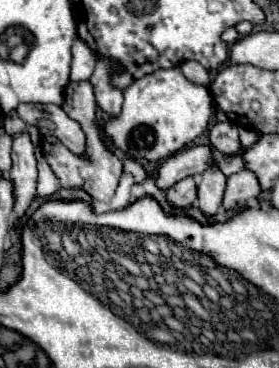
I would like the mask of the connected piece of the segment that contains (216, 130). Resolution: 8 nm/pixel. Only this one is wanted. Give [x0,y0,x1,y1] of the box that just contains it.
[209,121,243,155]

